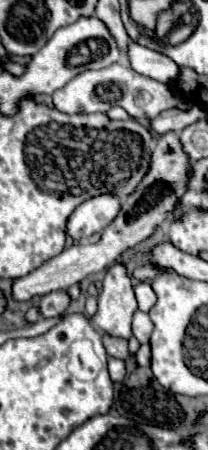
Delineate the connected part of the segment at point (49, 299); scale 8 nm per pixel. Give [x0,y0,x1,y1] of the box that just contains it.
[38,291,70,319]

